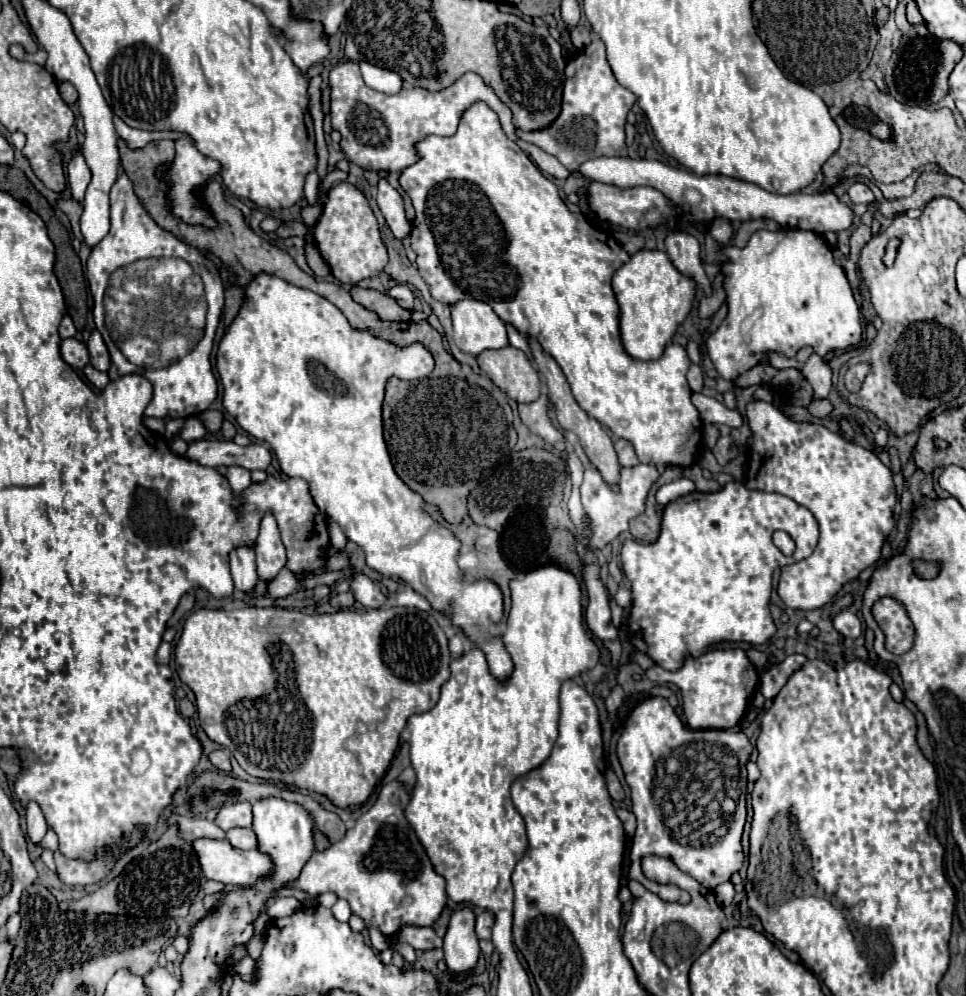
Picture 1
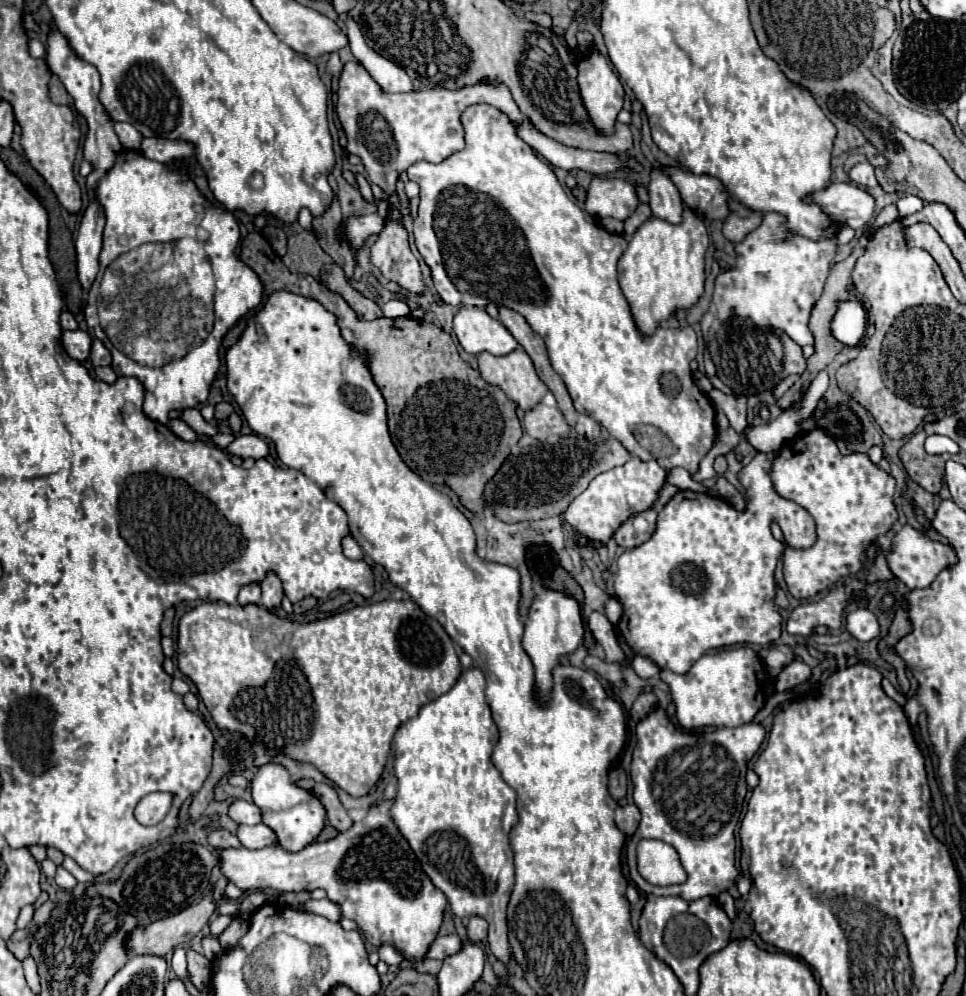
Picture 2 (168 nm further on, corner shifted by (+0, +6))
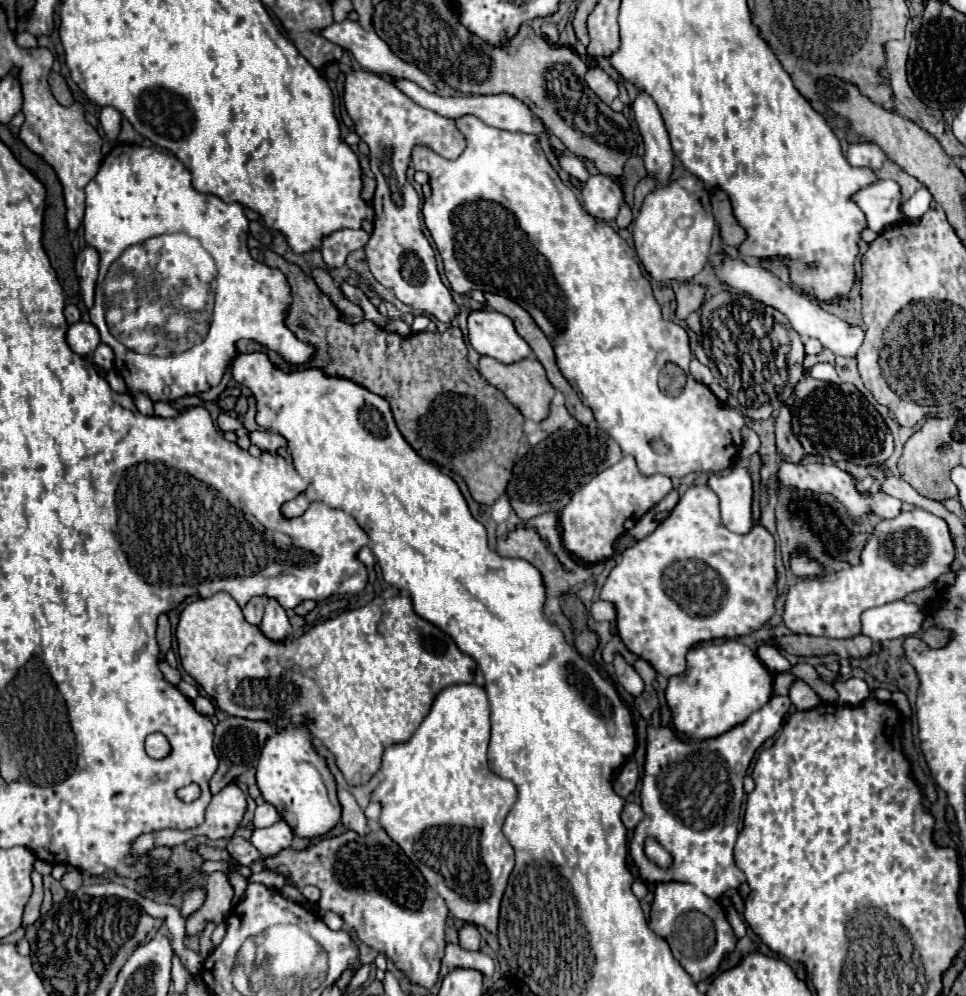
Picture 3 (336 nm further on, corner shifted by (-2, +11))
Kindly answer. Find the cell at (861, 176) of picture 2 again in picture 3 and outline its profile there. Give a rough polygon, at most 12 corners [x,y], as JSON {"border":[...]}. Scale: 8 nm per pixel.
{"border":[[874,143],[850,145],[852,167],[876,171],[886,155]]}

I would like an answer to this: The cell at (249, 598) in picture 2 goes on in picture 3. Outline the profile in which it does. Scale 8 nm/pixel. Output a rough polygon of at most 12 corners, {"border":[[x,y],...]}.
{"border":[[252,597],[244,605],[244,617],[260,625],[264,615],[264,597]]}

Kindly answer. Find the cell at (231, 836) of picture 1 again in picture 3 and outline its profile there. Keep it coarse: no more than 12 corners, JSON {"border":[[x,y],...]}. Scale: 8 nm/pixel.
{"border":[[278,821],[254,829],[250,843],[264,855],[290,847],[292,829]]}

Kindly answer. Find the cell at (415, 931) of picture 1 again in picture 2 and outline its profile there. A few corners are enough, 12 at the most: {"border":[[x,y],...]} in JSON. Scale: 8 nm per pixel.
{"border":[[458,934],[438,936],[428,958],[444,960],[462,950]]}

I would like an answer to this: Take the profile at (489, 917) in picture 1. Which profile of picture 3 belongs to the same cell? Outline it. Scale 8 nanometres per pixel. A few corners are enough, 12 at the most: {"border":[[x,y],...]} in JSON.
{"border":[[474,923],[460,929],[460,945],[478,951],[480,931]]}

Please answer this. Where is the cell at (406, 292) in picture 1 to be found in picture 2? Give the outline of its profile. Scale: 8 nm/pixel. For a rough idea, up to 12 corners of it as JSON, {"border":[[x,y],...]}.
{"border":[[390,300],[382,312],[386,318],[408,316],[410,308],[402,300]]}

